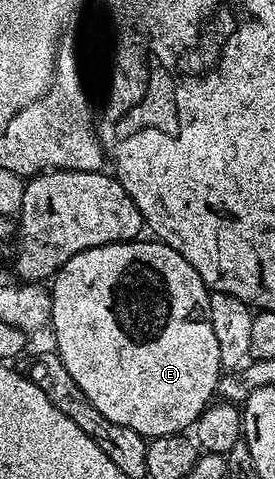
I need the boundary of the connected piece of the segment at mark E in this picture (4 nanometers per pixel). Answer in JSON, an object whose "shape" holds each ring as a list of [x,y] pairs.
{"shape":[[[123,239],[110,245],[90,245],[87,251],[79,251],[79,255],[71,255],[67,263],[58,269],[51,281],[53,300],[51,331],[55,351],[63,359],[63,367],[71,374],[71,379],[79,383],[79,391],[87,395],[87,399],[111,423],[119,423],[123,427],[131,427],[131,431],[139,431],[146,439],[162,437],[163,435],[184,434],[192,430],[193,424],[199,419],[201,412],[214,400],[217,384],[221,382],[223,370],[219,359],[219,343],[215,339],[215,330],[211,327],[211,311],[209,310],[209,294],[211,292],[199,279],[199,271],[179,255],[169,245],[156,239]]]}

